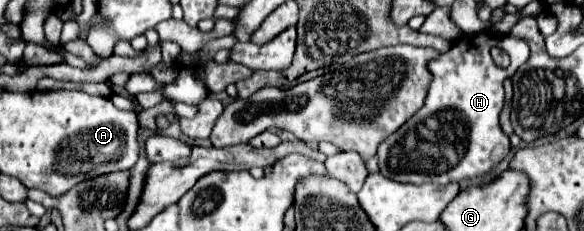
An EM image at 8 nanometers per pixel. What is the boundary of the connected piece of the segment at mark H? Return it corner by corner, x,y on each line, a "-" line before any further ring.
487,31
475,33
475,35
463,35
453,47
439,55
435,61
429,63
429,69
433,73
433,83
429,87
429,95
425,99
425,105
393,135
389,135
377,149
379,157
379,169
385,177
399,181
399,183
459,183
465,179
481,177
489,171
493,171
509,153
509,137
499,127
499,113
503,109
505,101
504,81
515,73
519,65
523,65
529,57
529,47
523,39
511,39
507,37
503,41
503,49
511,57
511,65
507,69
497,69
493,63
489,49
493,43
501,43
503,37
491,35

